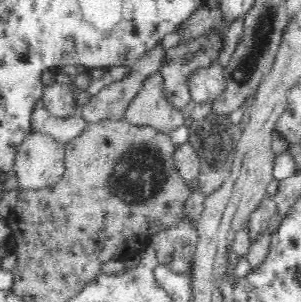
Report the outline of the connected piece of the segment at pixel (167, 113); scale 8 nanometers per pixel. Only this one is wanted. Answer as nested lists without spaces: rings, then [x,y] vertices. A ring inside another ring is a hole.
[[[160,72],[146,80],[144,88],[132,99],[126,109],[124,119],[137,127],[153,127],[154,130],[160,130],[160,122],[162,122],[164,134],[168,135],[168,130],[182,126],[185,119],[182,118],[180,110],[164,96],[162,80]],[[174,116],[176,116],[176,122],[174,122]]]

